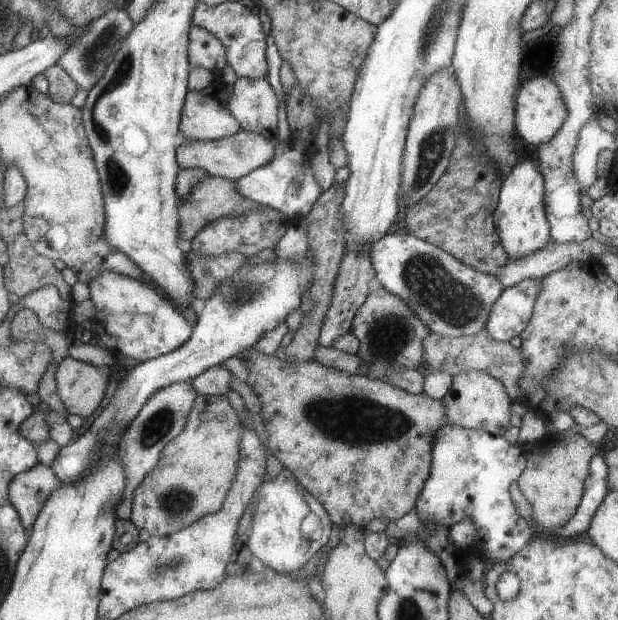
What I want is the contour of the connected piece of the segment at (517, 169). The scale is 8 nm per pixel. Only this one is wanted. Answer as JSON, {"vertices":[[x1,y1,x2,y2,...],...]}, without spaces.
{"vertices":[[526,156,521,162,517,161,502,180,493,216,497,224,499,240,506,250,508,260,516,261,531,256,531,253,537,252,543,248,543,245,553,242,550,235,550,223,545,220,544,184,542,174,537,172,535,164,529,162]]}

